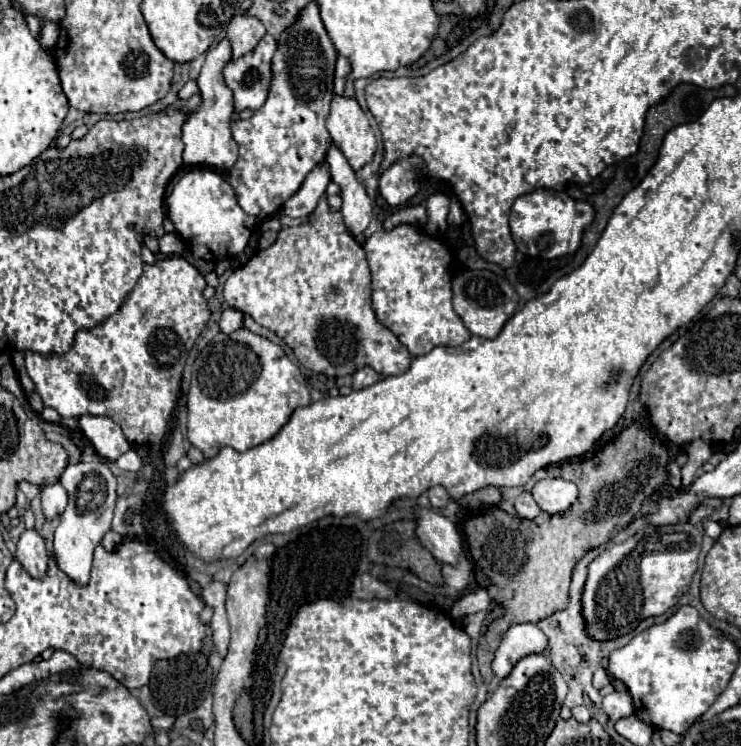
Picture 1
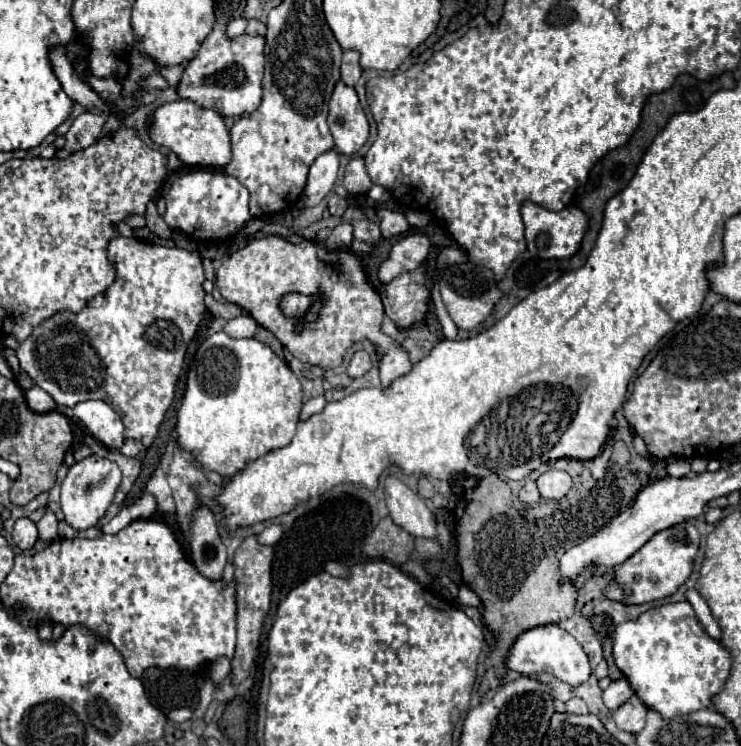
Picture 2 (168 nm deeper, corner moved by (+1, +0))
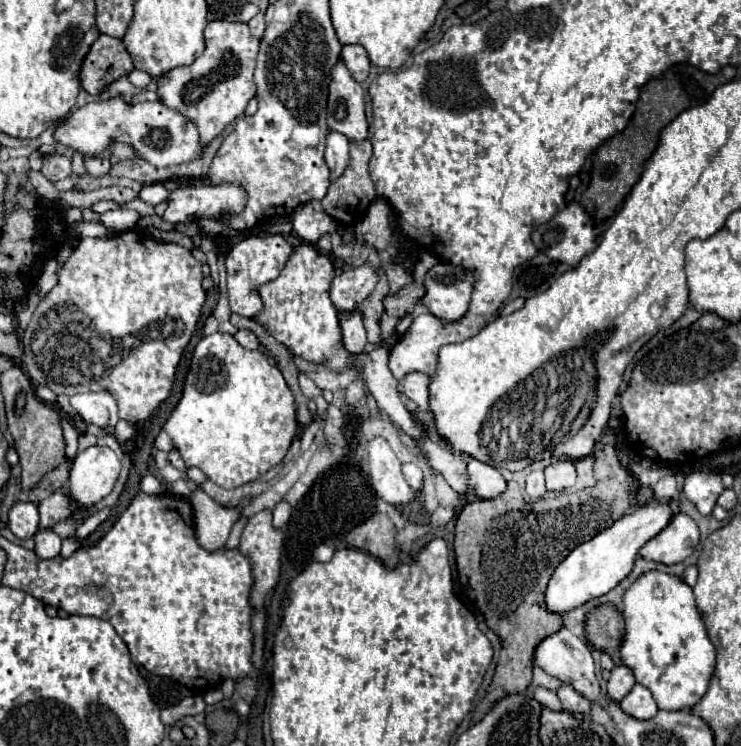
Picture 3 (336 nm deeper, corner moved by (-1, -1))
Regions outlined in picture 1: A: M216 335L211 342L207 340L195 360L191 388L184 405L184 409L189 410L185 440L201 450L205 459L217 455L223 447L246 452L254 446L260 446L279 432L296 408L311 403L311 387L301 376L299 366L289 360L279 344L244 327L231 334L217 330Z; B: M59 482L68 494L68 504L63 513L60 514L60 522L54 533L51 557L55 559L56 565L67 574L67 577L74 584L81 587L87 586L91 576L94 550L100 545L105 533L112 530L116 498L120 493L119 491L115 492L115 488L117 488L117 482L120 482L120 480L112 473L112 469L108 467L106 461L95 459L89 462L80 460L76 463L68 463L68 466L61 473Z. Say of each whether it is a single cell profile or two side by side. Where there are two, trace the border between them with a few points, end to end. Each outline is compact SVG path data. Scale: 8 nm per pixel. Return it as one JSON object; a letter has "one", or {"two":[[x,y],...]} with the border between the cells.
{"A":"one","B":"one"}

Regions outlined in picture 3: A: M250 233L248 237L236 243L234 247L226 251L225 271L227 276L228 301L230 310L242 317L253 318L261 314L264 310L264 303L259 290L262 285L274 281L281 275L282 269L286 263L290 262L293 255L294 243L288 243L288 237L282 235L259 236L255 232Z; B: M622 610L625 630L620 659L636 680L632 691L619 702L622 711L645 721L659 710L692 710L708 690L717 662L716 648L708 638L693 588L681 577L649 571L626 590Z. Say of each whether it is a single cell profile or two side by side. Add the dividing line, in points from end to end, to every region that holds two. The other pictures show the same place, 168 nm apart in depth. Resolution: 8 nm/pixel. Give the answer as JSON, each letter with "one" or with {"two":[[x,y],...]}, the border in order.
{"A":"one","B":{"two":[[636,683],[638,682],[649,691],[658,710]]}}

